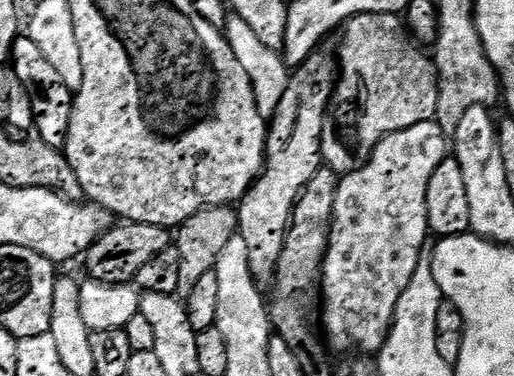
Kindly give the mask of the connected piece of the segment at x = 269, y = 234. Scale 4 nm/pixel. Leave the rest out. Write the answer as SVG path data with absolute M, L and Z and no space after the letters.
M326 48L316 50L294 67L287 80L285 96L281 96L281 104L277 104L277 112L269 120L267 161L258 180L237 204L239 235L249 247L249 272L253 272L260 284L274 279L295 205L303 189L324 165L321 140L324 128L329 125L329 107L338 77L339 59Z

